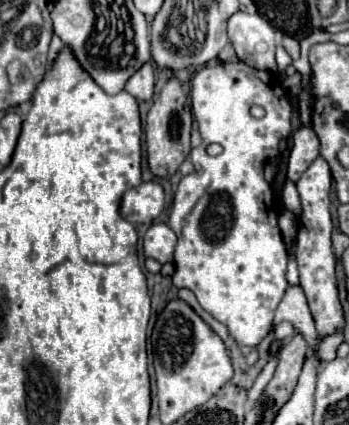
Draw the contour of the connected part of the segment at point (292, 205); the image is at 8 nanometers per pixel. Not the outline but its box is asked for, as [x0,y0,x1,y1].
[281,182,301,216]

